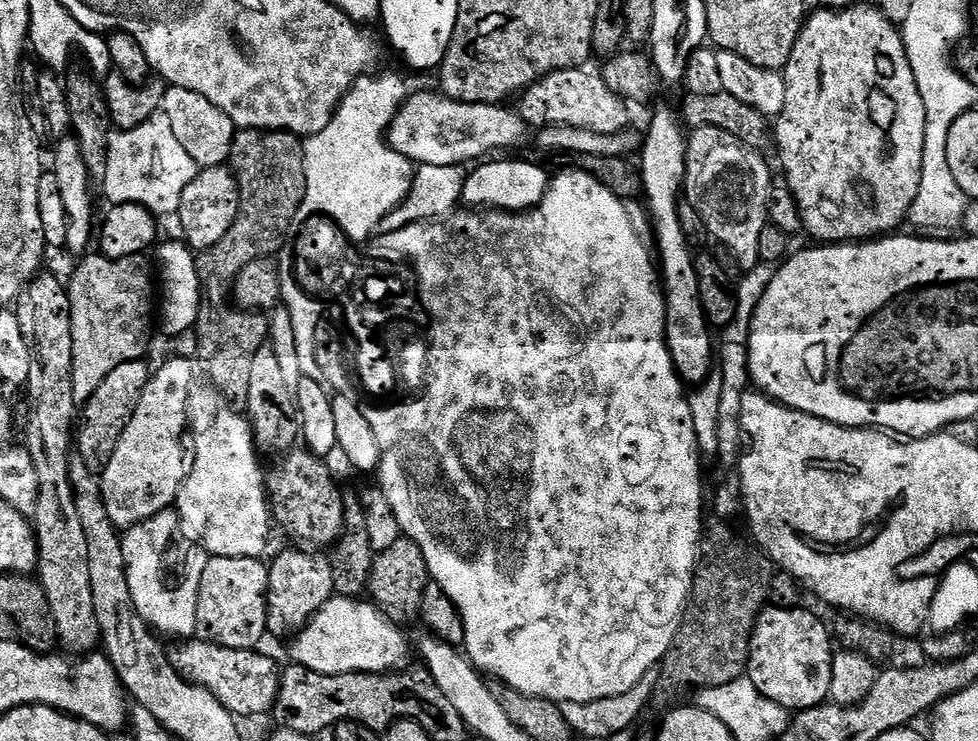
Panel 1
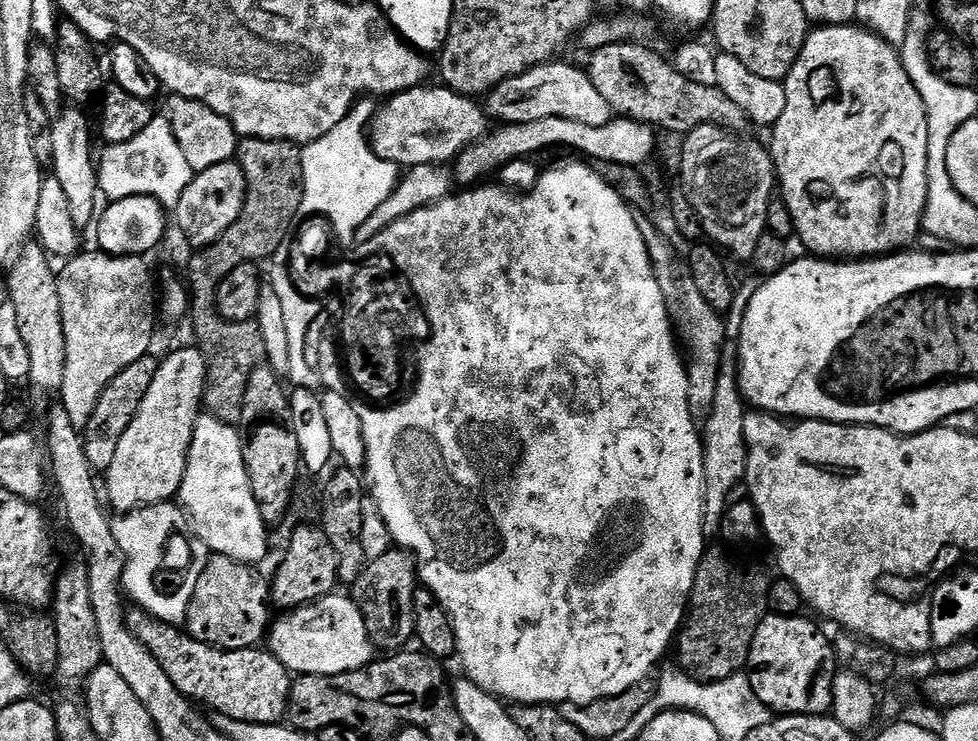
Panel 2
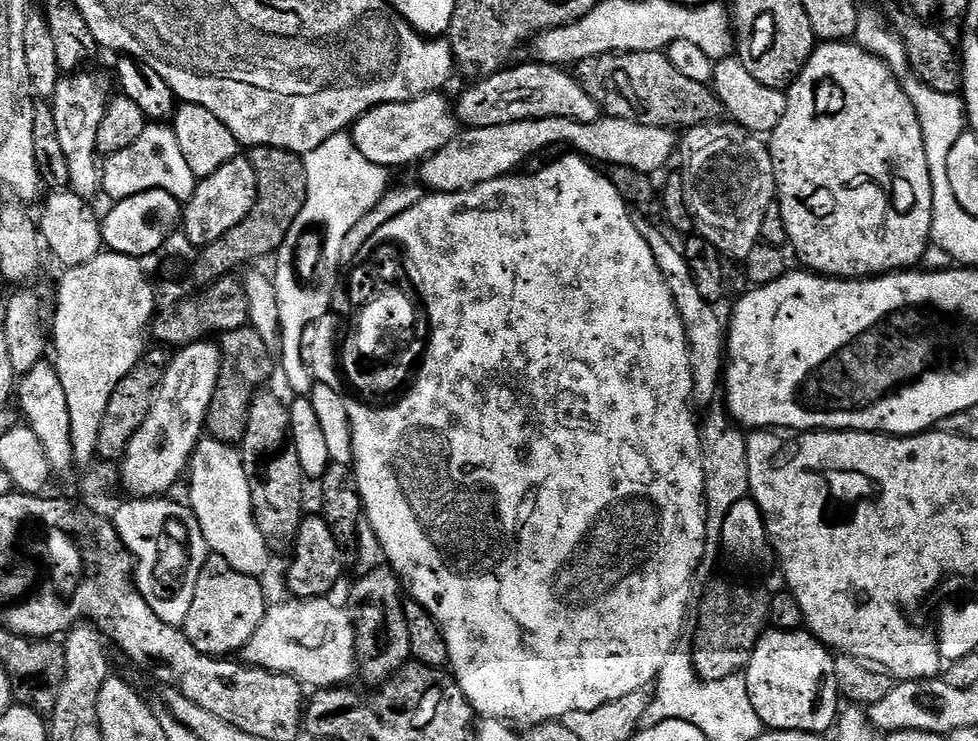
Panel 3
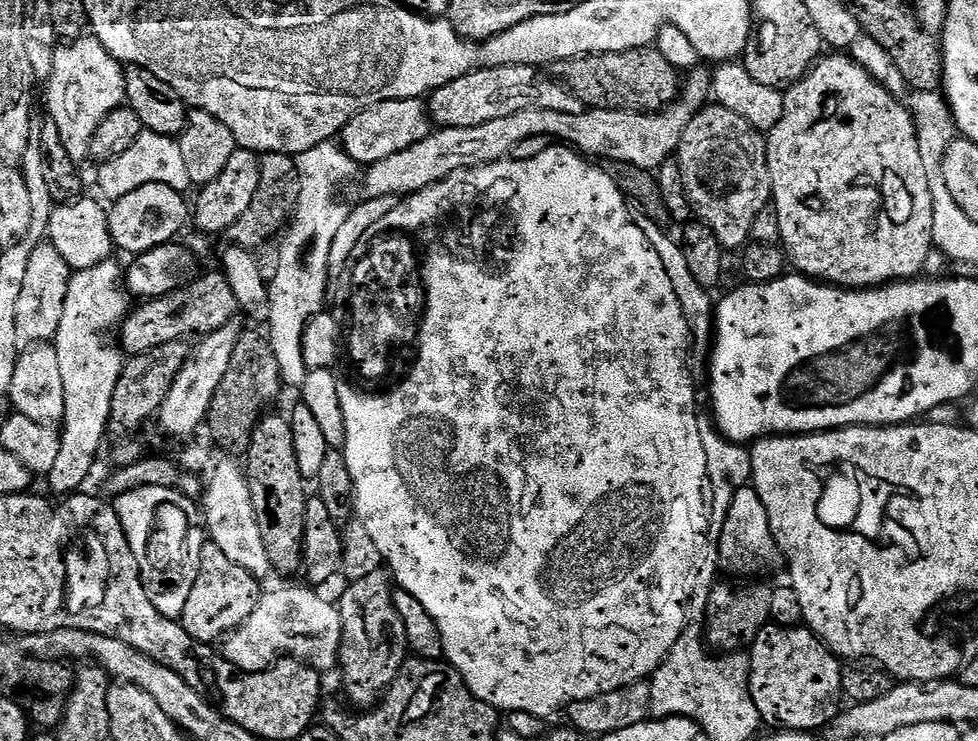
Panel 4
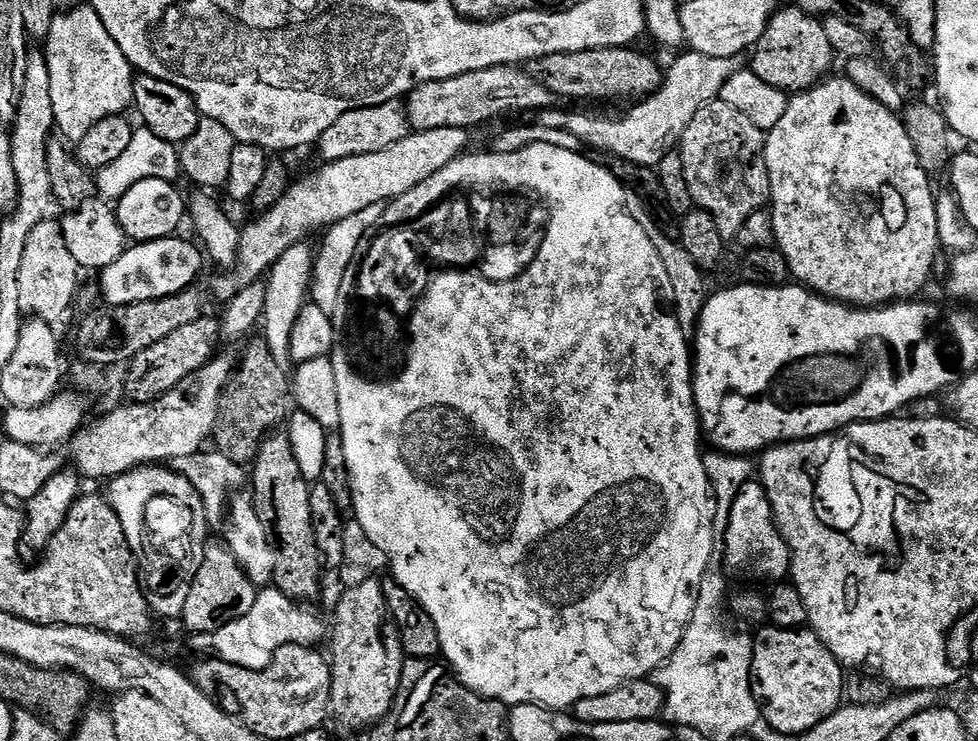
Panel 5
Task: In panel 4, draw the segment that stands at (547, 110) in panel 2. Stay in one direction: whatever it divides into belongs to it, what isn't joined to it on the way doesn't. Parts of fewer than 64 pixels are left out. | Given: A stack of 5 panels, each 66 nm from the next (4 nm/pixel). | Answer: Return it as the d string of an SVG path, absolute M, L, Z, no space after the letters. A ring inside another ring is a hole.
M498 66L497 68L478 68L454 82L446 82L426 100L428 115L433 125L442 128L469 128L482 126L482 122L494 122L494 118L506 118L506 114L518 114L518 110L558 110L558 114L582 114L586 106L570 89L553 78L547 71L530 66Z

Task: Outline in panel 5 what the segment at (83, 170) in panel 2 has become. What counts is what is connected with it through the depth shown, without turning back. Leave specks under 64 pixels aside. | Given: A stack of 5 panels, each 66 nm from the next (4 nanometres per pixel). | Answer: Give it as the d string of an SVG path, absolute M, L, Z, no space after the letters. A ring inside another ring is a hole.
M87 2L78 8L57 11L42 51L50 70L50 102L54 102L56 128L65 141L78 142L86 138L90 126L98 126L102 118L127 113L133 107L136 76L132 63L118 50L118 42L110 38L110 30L102 26L102 18L98 18Z

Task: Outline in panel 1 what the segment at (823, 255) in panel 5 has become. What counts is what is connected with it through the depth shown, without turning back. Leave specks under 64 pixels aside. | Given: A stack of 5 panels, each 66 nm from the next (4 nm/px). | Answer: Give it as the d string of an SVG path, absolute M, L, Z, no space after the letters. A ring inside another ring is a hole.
M860 2L853 3L850 8L837 8L835 10L816 10L805 19L803 28L800 29L798 40L794 42L794 50L788 59L788 65L782 70L784 81L786 82L786 106L782 106L780 115L774 120L774 148L780 151L780 164L782 167L782 175L788 179L790 190L794 194L794 198L798 202L798 210L800 211L800 222L803 231L809 237L813 236L813 241L820 244L846 244L849 242L863 242L866 240L875 240L879 237L886 236L897 231L896 228L901 223L907 221L910 206L914 204L914 198L918 198L918 186L920 185L920 171L922 170L922 154L924 153L924 143L926 142L926 106L922 102L922 94L918 94L918 82L914 78L914 70L910 70L910 58L906 54L906 46L904 45L904 37L901 29L893 24L891 20L885 18L877 8L873 8L871 3Z

